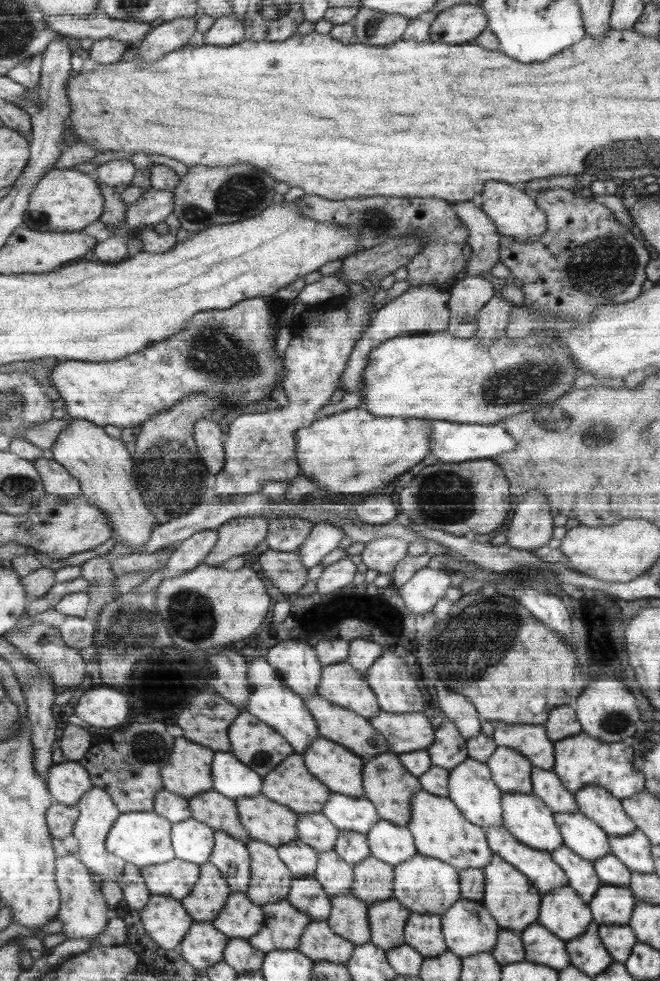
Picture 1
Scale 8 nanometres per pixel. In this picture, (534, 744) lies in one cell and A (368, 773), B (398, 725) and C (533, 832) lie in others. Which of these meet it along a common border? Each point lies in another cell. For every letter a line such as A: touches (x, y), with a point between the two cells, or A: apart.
A: apart
B: apart
C: apart

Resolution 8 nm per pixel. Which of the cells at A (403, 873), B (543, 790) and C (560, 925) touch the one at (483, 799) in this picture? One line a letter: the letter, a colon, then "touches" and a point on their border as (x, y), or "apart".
A: apart
B: apart
C: apart

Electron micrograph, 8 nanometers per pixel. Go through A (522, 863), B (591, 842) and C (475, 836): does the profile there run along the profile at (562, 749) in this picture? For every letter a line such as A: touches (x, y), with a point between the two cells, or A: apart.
A: apart
B: apart
C: apart

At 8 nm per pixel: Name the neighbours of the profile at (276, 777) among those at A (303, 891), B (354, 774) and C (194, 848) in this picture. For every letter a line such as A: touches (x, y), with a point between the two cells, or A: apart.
A: apart
B: touches (313, 775)
C: apart

